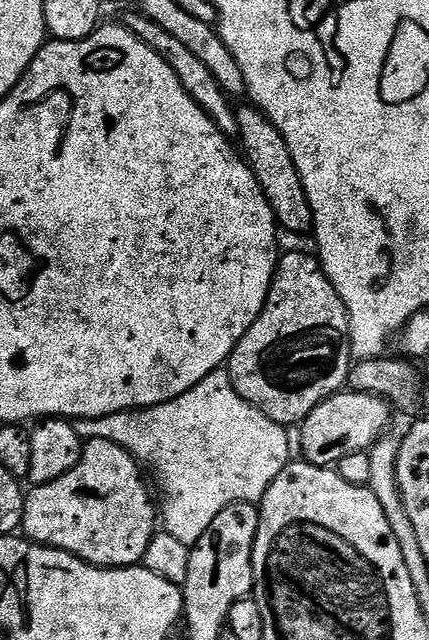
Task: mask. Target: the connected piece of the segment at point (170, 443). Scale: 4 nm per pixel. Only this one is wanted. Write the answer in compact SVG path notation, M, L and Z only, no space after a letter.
M225 368L212 371L204 379L200 379L200 383L196 383L196 387L184 391L184 395L180 395L171 401L165 401L159 405L153 405L150 409L143 409L141 411L113 413L112 415L104 415L96 419L78 419L73 422L73 427L76 435L81 437L83 442L91 441L92 439L108 439L112 443L116 443L128 450L143 466L151 465L154 468L154 473L158 476L158 485L162 488L163 495L166 496L162 501L162 505L160 501L161 524L162 521L166 524L163 525L165 532L170 533L172 539L180 539L180 543L191 547L198 542L200 535L204 535L204 531L208 531L208 527L212 527L212 519L216 519L216 515L220 515L220 511L224 511L224 507L232 507L232 503L261 502L263 495L268 491L268 487L276 479L276 475L280 475L280 471L284 471L284 467L289 465L292 460L290 437L286 434L289 433L287 426L277 425L275 421L268 419L268 415L264 415L264 411L260 411L254 405L249 405L236 391L230 374Z

